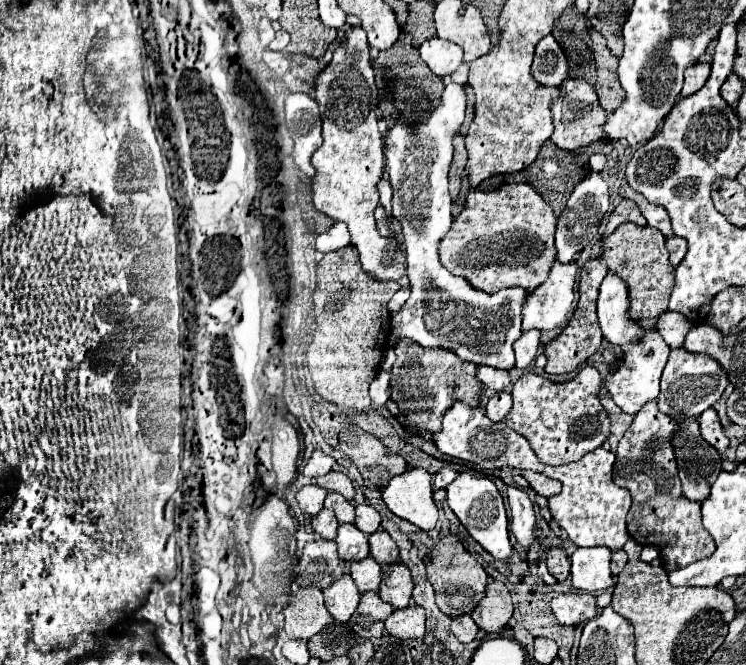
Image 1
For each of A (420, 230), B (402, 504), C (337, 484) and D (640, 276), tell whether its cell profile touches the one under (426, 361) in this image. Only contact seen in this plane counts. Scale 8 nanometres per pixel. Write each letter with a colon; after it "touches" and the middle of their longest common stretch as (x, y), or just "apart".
A: touches (440, 347)
B: apart
C: apart
D: apart

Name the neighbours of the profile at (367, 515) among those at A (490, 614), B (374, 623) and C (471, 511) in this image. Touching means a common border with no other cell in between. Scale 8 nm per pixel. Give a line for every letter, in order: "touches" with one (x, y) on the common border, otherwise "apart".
A: apart
B: apart
C: apart

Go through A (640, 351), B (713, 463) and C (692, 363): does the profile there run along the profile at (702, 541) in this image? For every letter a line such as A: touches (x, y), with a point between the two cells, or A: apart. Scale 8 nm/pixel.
A: touches (645, 404)
B: touches (678, 468)
C: touches (664, 412)

